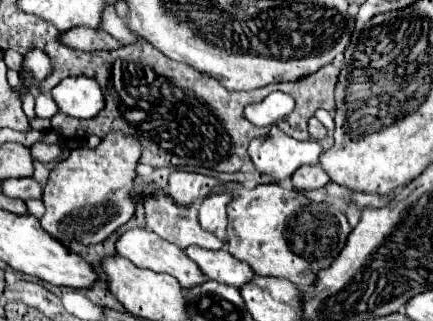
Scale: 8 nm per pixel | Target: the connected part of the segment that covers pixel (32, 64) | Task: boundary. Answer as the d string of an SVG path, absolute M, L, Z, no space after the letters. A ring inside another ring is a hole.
M29 50L27 56L23 58L23 74L31 72L35 80L45 80L45 76L49 76L51 72L51 60L49 56L45 56L45 52L41 50Z

